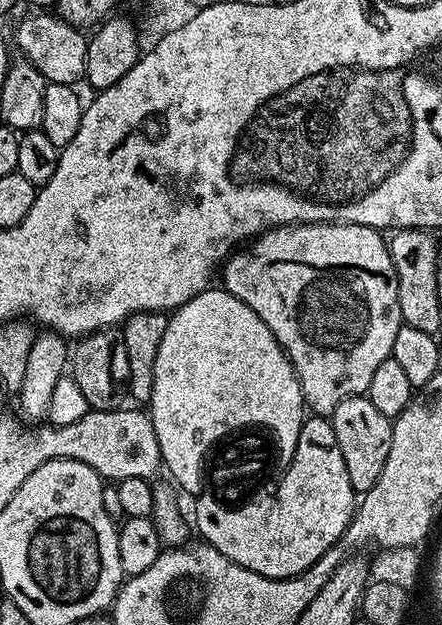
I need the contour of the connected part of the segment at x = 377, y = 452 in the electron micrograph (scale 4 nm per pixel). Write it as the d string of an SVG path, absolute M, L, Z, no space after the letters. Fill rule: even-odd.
M368 396L344 398L334 408L331 421L335 428L335 440L339 440L339 452L343 452L343 464L347 464L347 480L351 480L354 492L363 495L375 488L375 480L379 480L379 472L383 472L383 464L387 464L393 423L383 416L383 412L375 409Z

